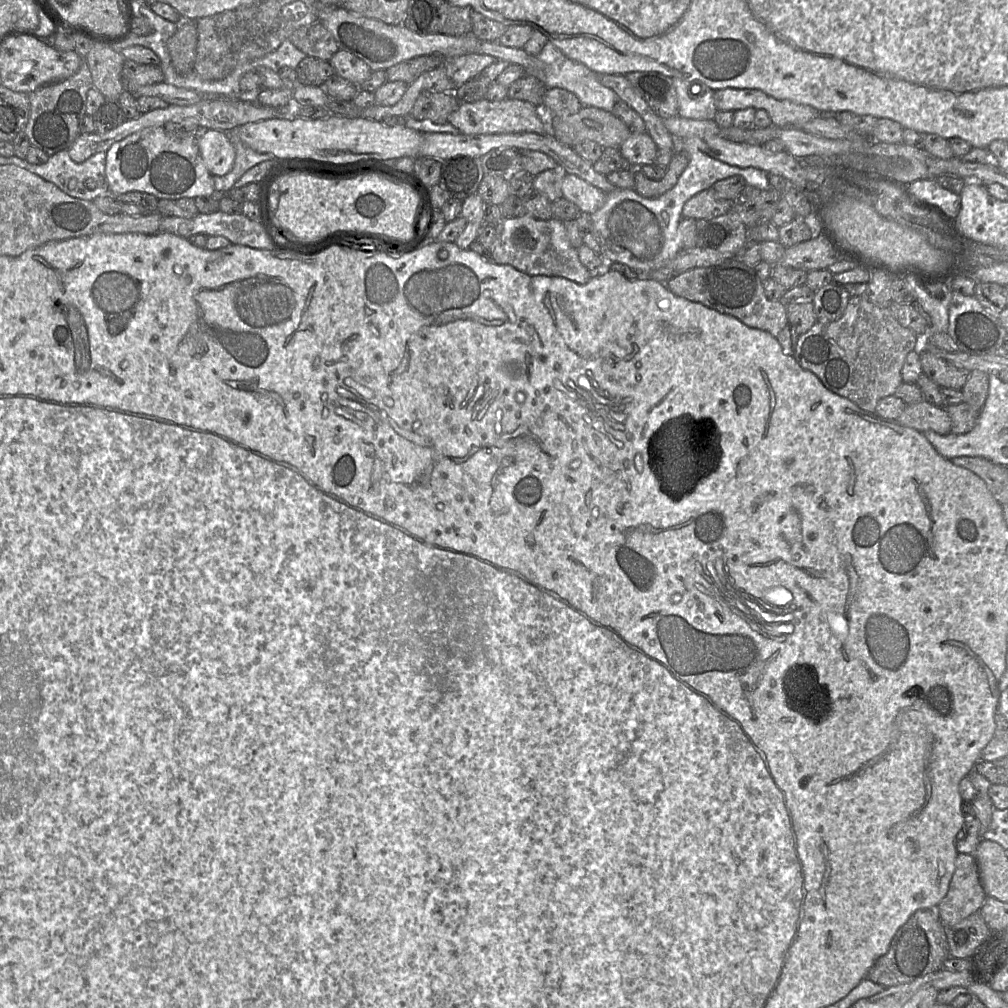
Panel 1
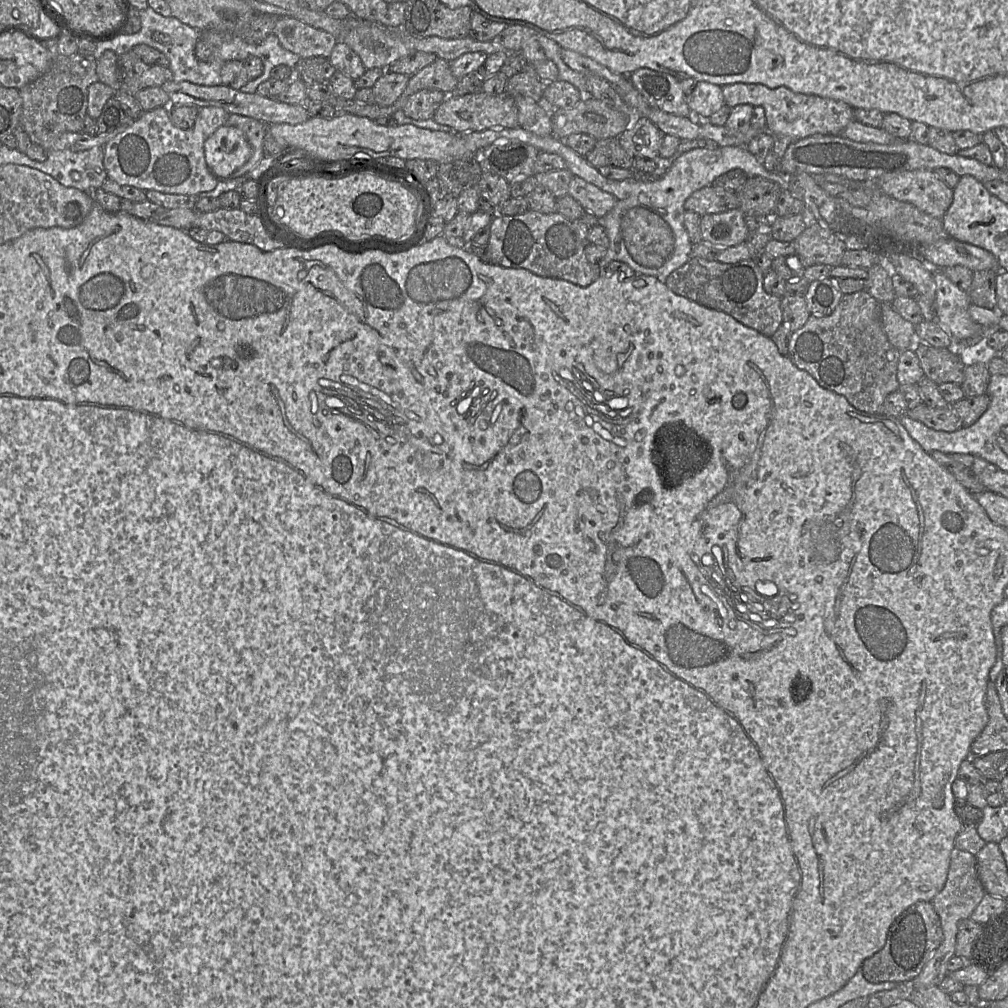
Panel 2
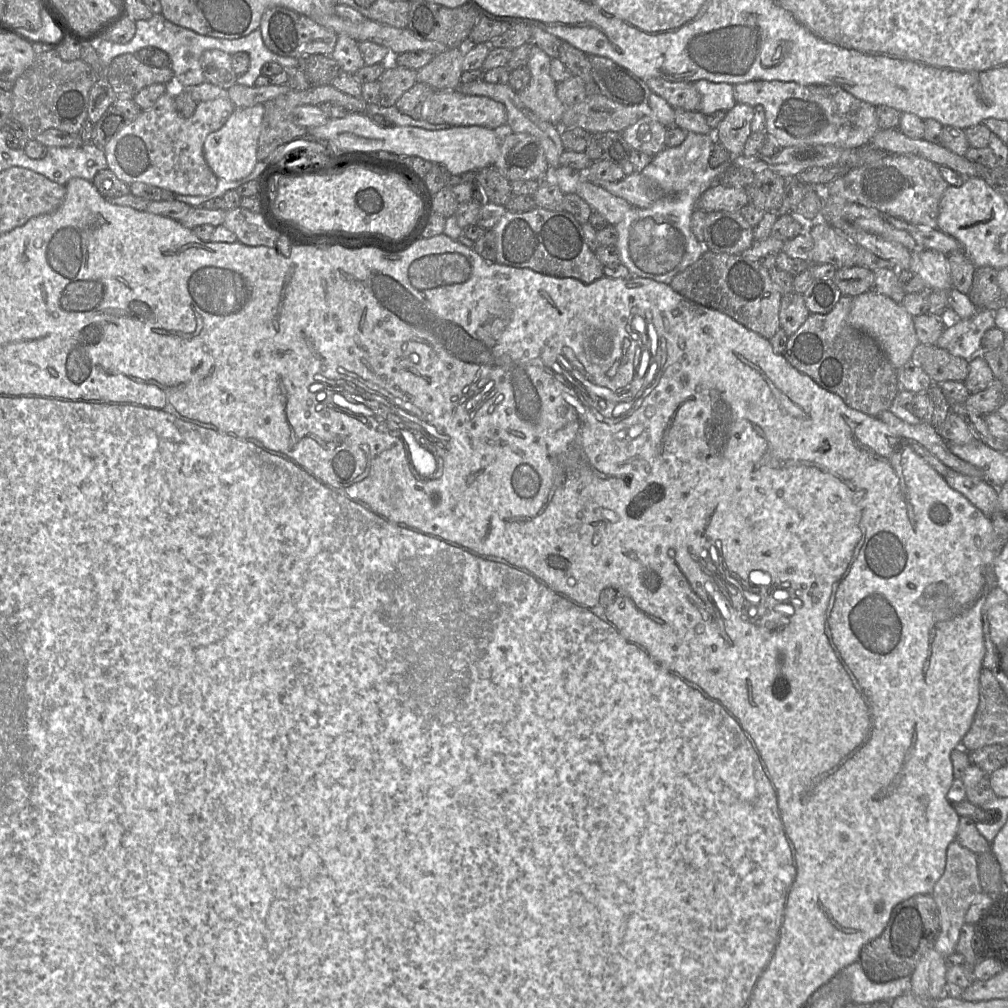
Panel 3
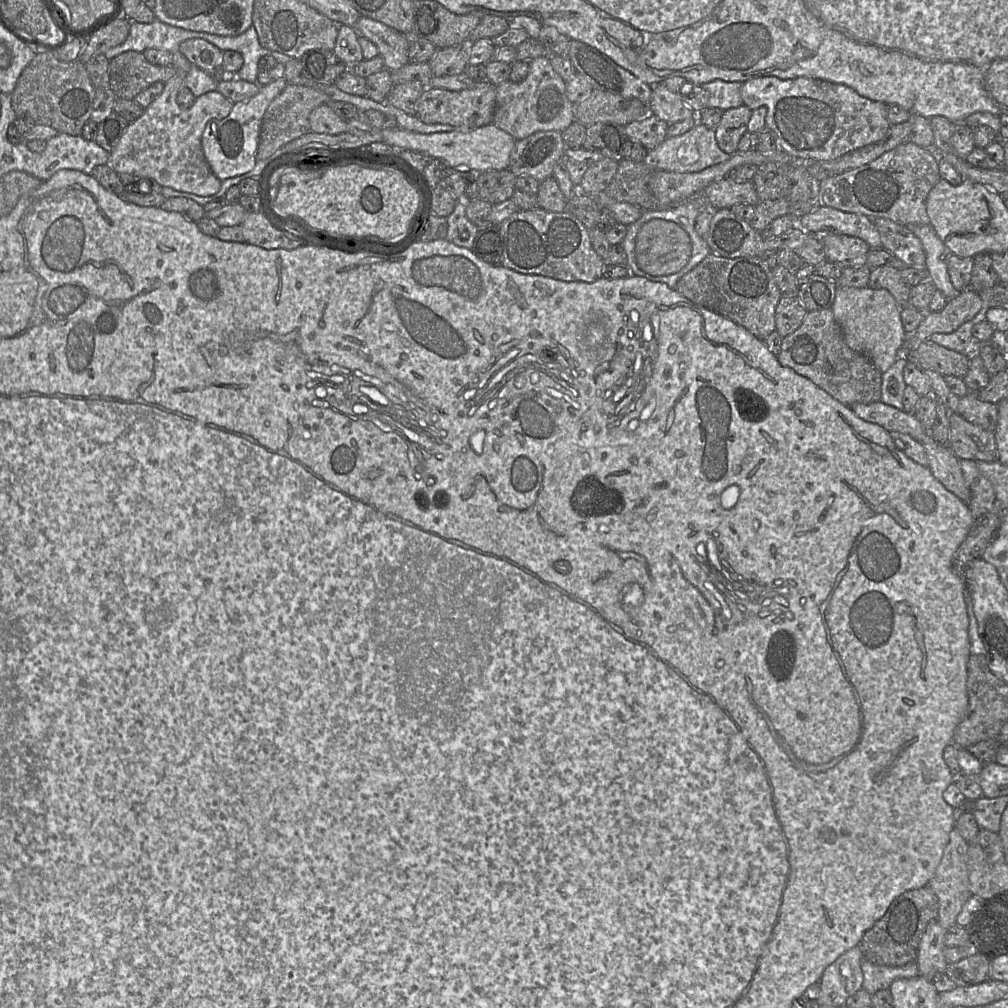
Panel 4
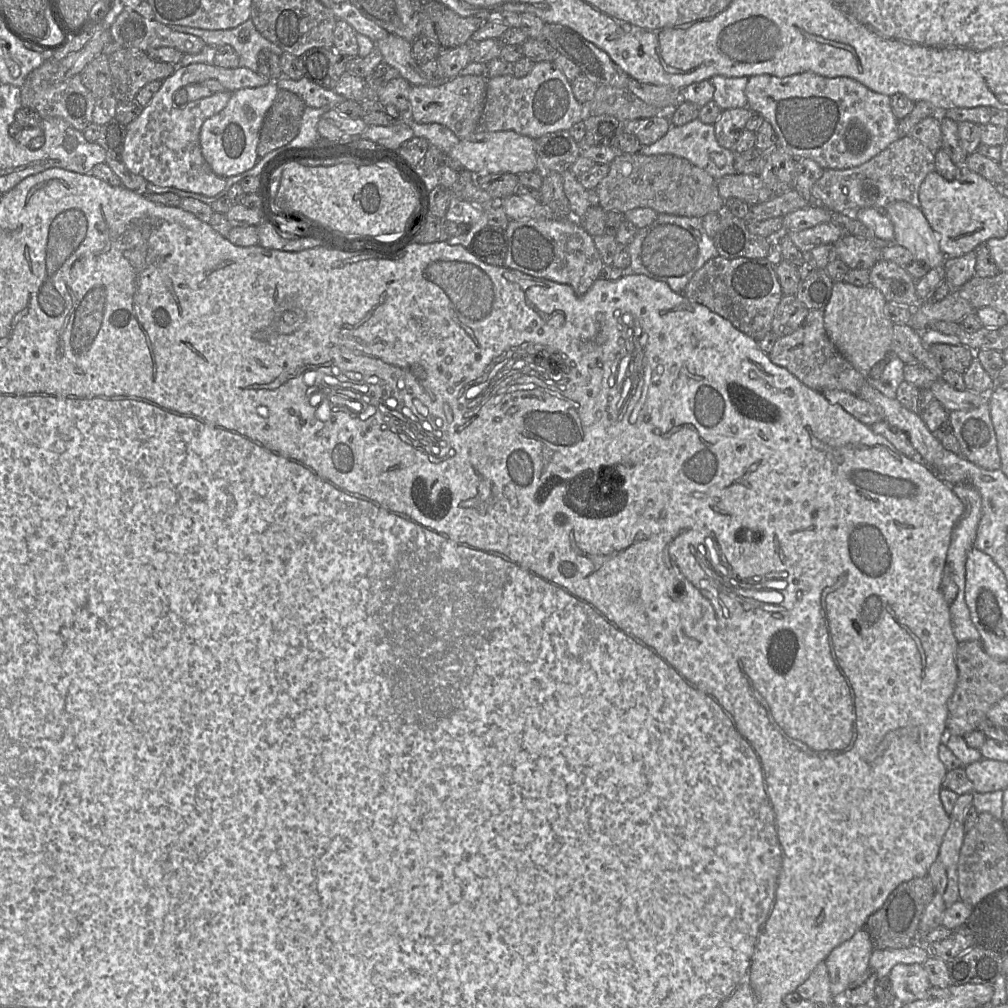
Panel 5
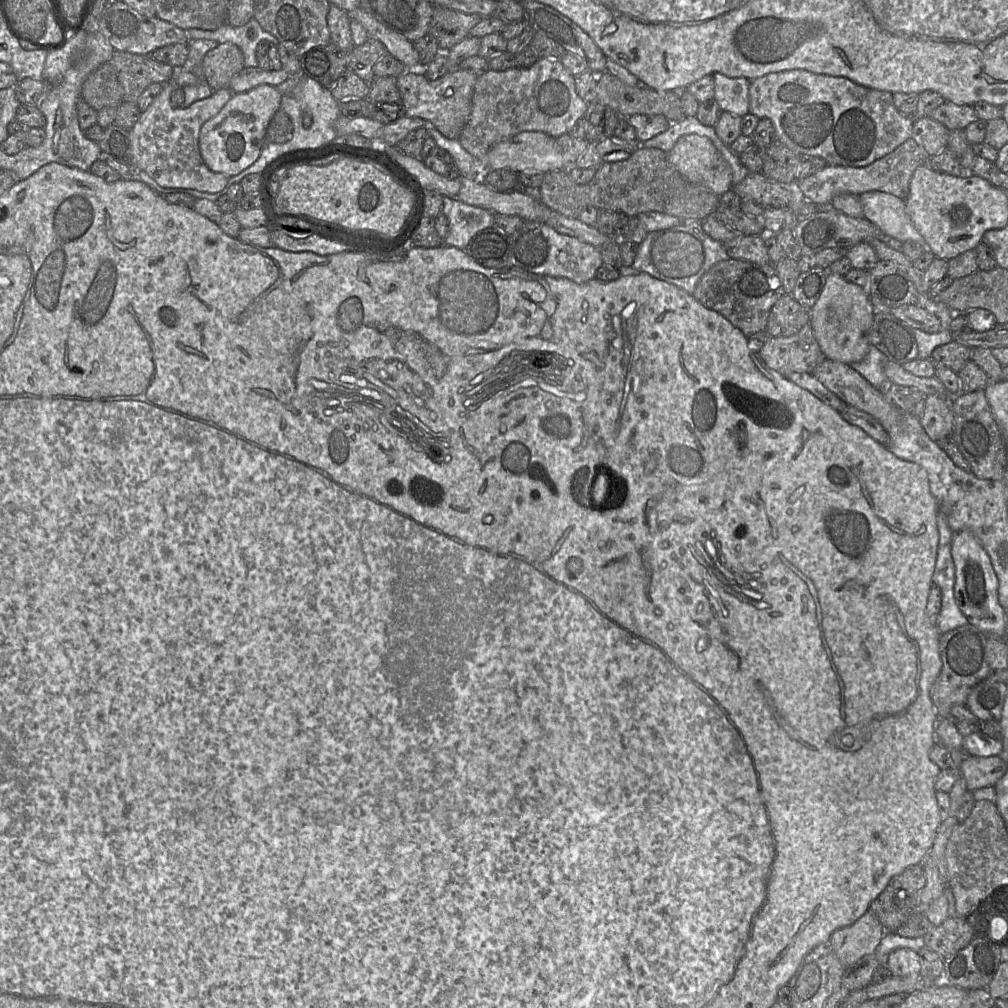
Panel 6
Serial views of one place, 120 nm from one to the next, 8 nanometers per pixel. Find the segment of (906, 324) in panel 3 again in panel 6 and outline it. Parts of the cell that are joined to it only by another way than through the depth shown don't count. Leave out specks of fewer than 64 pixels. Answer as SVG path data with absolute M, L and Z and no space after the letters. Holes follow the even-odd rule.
M828 272L822 293L810 309L810 325L825 357L850 365L863 360L869 352L866 333L872 325L874 315L874 306L867 288Z

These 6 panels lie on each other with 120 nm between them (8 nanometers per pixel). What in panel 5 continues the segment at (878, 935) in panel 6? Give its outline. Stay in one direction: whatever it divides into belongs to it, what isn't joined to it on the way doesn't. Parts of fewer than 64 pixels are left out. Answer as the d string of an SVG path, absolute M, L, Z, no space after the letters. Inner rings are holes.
M865 928L858 930L849 940L835 947L824 960L829 974L830 988L835 999L869 968L874 950Z

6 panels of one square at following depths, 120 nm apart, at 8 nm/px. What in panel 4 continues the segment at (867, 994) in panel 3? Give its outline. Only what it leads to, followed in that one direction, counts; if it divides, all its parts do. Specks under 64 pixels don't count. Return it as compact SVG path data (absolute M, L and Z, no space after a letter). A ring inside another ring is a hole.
M862 959L861 970L863 973L863 989L870 995L878 990L889 989L892 982L899 978L913 978L920 975L916 961L902 967L890 967L875 965Z

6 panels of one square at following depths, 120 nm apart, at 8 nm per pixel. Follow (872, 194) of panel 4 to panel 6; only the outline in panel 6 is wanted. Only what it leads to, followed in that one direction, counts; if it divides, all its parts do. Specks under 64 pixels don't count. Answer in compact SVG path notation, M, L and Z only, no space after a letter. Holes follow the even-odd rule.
M910 138L894 151L865 167L827 165L822 170L796 181L805 199L816 205L831 205L832 199L839 194L859 196L865 192L878 191L892 194L905 200L914 171L921 165L927 165L929 154L914 139Z

